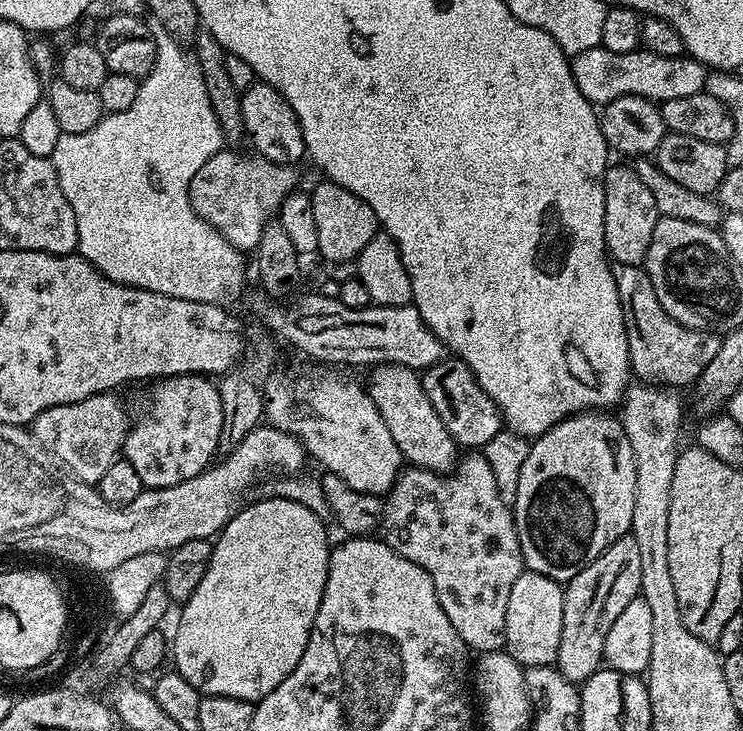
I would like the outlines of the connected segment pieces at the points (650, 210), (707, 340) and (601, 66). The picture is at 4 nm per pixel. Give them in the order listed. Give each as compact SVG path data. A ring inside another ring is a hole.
M609 167L604 176L604 246L615 263L625 266L643 265L646 250L650 246L650 238L654 234L654 226L660 221L661 215L654 206L654 198L650 190L646 190L642 178L638 178L635 167Z
M650 286L625 287L620 293L626 338L628 339L628 362L630 372L637 381L667 386L673 390L695 385L696 379L710 366L714 354L718 354L721 337L710 332L699 332L682 326L658 302Z
M591 48L571 57L570 63L578 90L582 90L594 106L609 104L614 102L614 98L623 96L641 96L653 102L690 98L690 94L704 91L709 74L709 69L687 54L678 58L662 58L662 54L650 54L643 50L614 54L605 48Z

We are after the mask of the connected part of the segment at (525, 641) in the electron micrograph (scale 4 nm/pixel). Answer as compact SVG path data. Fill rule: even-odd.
M527 570L518 574L514 587L510 589L510 598L506 602L504 648L525 669L555 665L558 646L562 642L563 602L564 588L561 581Z

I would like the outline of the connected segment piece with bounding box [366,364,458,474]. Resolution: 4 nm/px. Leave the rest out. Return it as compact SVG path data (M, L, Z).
M378 364L371 372L372 377L366 383L368 397L378 406L378 414L382 414L382 422L386 422L386 430L390 430L390 438L394 438L401 457L413 468L451 473L458 463L458 445L446 426L442 426L442 418L438 418L438 410L434 410L430 398L426 398L417 369L401 364Z

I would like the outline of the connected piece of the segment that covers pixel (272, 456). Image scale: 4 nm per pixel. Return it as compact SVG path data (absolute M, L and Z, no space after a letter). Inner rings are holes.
M261 426L246 434L240 445L223 459L209 467L206 474L178 482L178 486L144 489L140 493L138 506L152 506L152 510L160 510L160 524L166 528L166 536L160 544L173 544L177 548L182 546L182 542L206 540L213 534L219 534L238 511L240 491L259 472L299 473L306 461L306 453L297 436L280 428ZM188 492L192 492L192 500Z

